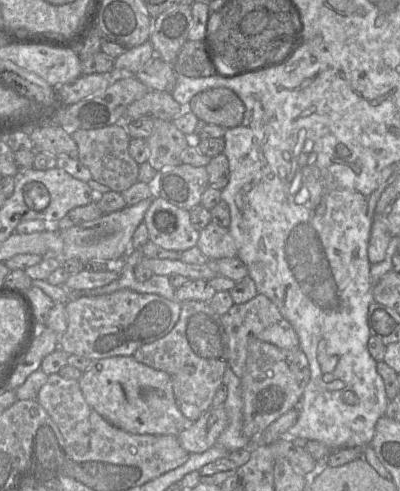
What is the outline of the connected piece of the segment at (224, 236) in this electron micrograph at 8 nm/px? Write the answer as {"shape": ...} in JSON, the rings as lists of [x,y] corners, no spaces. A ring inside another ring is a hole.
{"shape":[[[212,221],[199,231],[196,246],[208,260],[237,256],[237,246],[229,229]]]}

